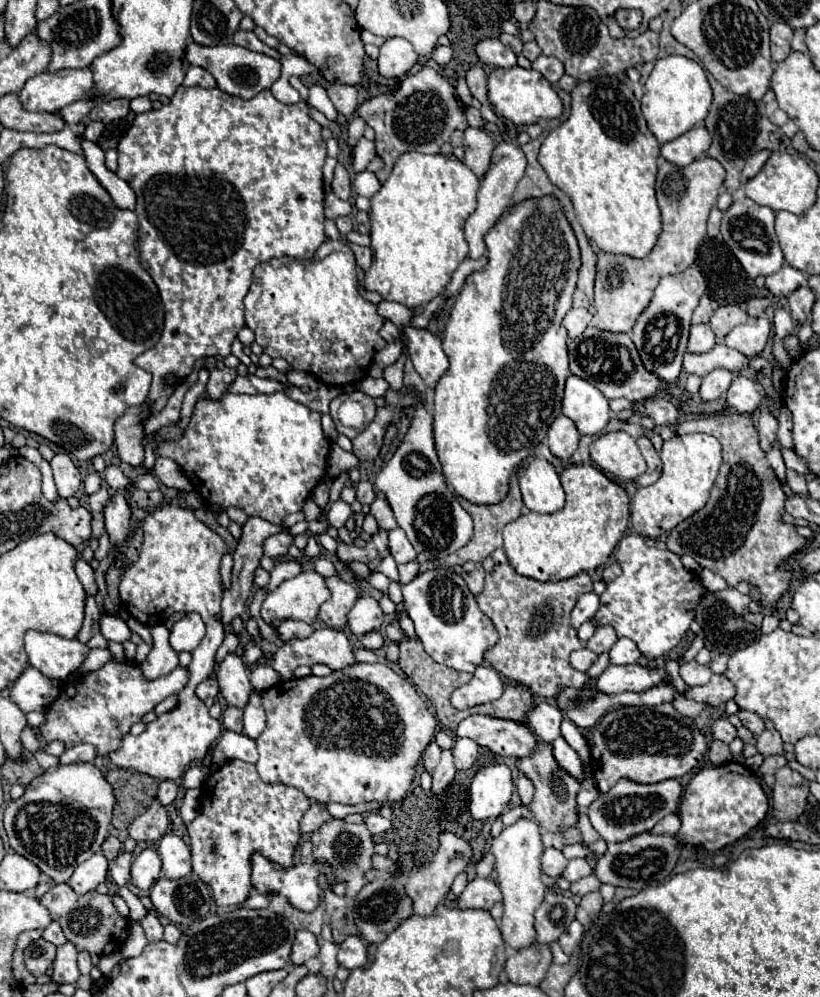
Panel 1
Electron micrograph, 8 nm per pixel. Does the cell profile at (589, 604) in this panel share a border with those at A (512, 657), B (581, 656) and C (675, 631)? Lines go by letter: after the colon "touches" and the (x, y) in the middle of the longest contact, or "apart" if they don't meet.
A: touches (573, 607)
B: apart
C: touches (597, 607)

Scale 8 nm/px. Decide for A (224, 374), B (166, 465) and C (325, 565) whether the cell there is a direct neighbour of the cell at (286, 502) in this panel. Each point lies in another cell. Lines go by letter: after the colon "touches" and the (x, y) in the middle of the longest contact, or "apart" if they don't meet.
A: touches (214, 398)
B: touches (180, 469)
C: apart

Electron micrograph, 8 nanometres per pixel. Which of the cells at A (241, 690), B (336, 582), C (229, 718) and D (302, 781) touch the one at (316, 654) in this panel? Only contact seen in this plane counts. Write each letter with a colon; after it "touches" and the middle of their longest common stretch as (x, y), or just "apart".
A: apart
B: touches (330, 627)
C: apart
D: touches (344, 666)

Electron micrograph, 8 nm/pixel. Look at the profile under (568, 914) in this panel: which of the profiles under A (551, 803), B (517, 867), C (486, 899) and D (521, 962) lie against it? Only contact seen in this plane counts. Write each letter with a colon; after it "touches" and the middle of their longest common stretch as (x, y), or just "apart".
A: apart
B: touches (533, 915)
C: apart
D: touches (542, 942)

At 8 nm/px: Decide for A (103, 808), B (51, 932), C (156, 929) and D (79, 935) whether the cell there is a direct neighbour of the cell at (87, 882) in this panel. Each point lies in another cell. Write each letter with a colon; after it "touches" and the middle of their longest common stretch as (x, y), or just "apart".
A: touches (81, 863)
B: apart
C: apart
D: touches (78, 892)

